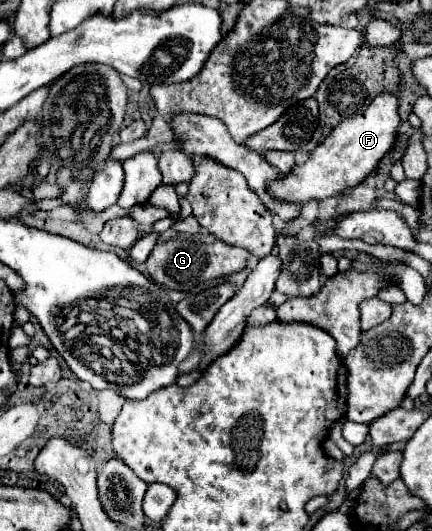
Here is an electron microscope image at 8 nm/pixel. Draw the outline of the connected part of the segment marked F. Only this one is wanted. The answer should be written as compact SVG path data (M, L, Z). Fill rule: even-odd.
M382 93L372 99L364 113L340 121L330 135L312 151L304 165L296 165L288 175L268 185L268 193L280 201L306 203L310 199L326 199L338 195L346 187L360 185L378 165L378 161L392 149L400 125L400 99L394 93Z

